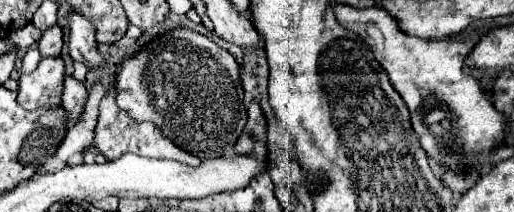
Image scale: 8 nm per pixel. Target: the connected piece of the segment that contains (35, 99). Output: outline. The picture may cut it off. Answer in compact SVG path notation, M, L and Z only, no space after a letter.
M62 56L42 58L38 68L30 74L22 74L18 80L18 104L26 110L50 108L62 102L62 80L66 76L66 64Z

